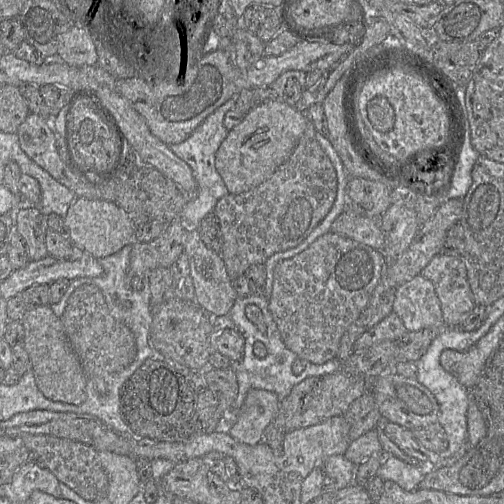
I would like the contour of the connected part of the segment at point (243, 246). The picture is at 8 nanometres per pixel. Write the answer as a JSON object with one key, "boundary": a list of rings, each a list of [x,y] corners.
{"boundary":[[[311,120],[286,162],[265,182],[241,194],[221,198],[215,207],[223,248],[221,257],[233,281],[255,264],[263,264],[277,252],[296,247],[329,213],[337,195],[337,174],[315,137]]]}

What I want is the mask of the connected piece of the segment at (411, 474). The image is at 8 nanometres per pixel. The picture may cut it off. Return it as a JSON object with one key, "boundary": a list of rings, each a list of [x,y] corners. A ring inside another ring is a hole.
{"boundary":[[[385,454],[376,473],[383,481],[394,481],[405,491],[418,489],[424,474],[425,468],[421,465],[411,465],[392,455]]]}

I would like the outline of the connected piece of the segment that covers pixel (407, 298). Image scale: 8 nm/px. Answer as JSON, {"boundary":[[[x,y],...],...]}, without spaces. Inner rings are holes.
{"boundary":[[[421,274],[397,288],[393,312],[400,317],[409,332],[446,327],[433,283]]]}

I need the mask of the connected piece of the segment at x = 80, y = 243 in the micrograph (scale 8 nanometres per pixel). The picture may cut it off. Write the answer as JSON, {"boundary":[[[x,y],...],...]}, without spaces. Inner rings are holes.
{"boundary":[[[77,197],[68,209],[64,223],[72,245],[96,259],[111,256],[136,242],[137,223],[123,209],[104,200]]]}

